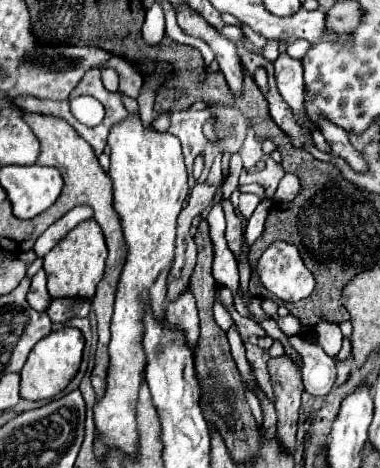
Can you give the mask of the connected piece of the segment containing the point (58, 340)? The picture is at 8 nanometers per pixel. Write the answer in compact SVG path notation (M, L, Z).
M77 328L55 330L47 338L43 338L43 342L39 342L35 350L31 350L21 370L21 396L29 400L49 400L51 396L59 394L77 374L83 356L83 346L85 346L85 338Z

